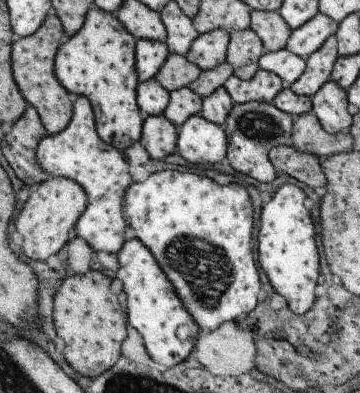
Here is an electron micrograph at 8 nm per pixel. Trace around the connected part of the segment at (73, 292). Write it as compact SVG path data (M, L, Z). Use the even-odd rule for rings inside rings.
M89 270L87 273L68 276L54 297L54 325L59 339L67 343L65 359L69 365L85 377L97 377L111 369L122 355L122 343L129 331L126 309L118 300L118 295L111 291L111 278L99 272Z

